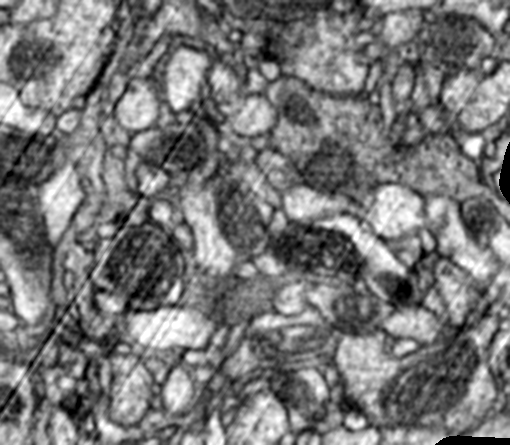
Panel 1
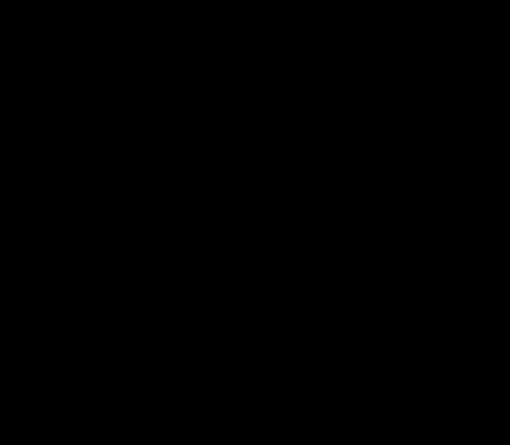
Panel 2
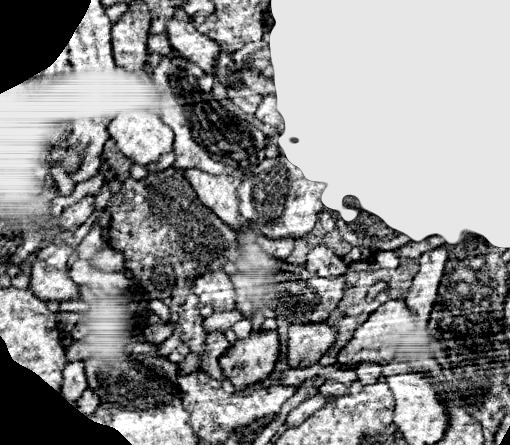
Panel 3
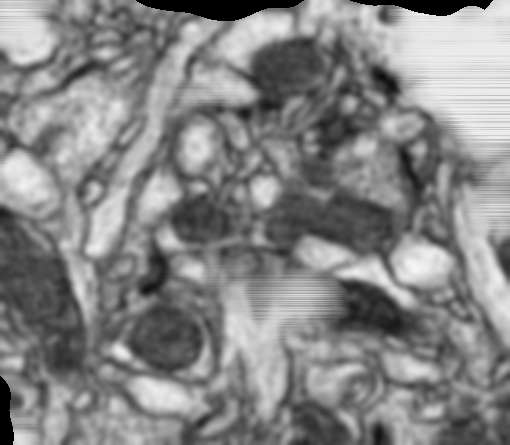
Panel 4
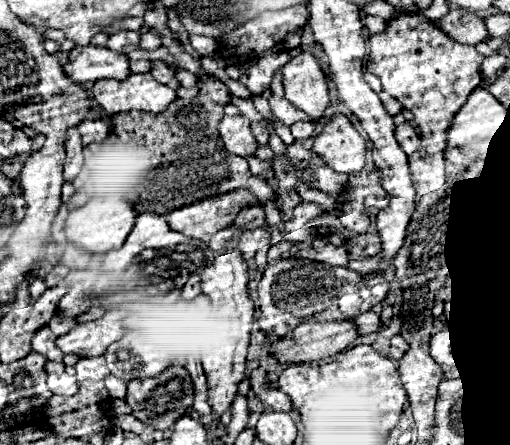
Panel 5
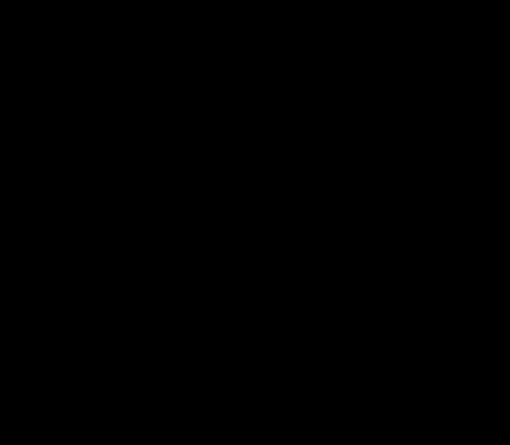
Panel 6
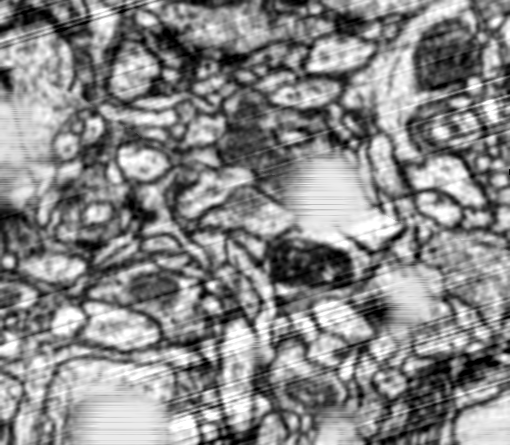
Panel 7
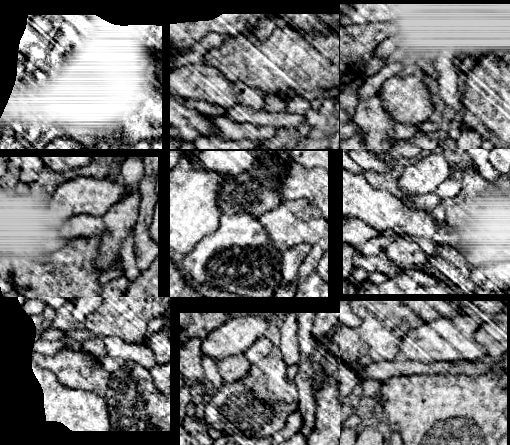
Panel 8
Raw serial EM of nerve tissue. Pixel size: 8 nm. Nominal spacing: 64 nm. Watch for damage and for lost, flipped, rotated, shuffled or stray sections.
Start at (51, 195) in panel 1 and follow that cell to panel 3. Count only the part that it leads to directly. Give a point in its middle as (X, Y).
(377, 339)

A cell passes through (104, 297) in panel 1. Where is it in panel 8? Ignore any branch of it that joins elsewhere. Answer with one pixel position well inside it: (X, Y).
(498, 338)

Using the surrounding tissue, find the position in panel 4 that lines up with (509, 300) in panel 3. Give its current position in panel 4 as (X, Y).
(7, 321)

